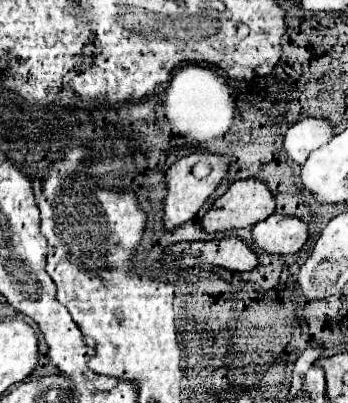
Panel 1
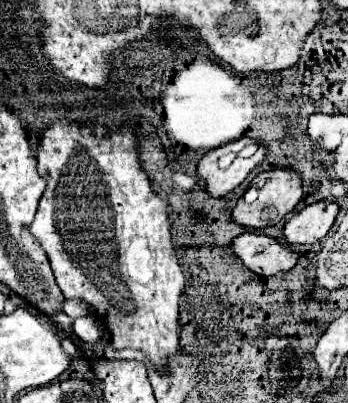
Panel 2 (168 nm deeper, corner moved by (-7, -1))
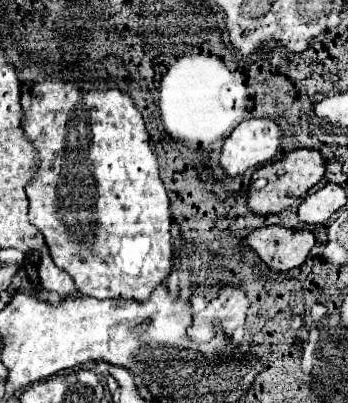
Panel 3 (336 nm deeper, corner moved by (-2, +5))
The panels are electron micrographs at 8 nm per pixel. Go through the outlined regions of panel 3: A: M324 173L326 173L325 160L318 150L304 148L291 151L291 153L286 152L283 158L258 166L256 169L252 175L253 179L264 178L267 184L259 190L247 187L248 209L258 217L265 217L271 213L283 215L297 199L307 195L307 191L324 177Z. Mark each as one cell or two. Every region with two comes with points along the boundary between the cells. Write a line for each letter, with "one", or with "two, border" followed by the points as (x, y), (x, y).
A: one

